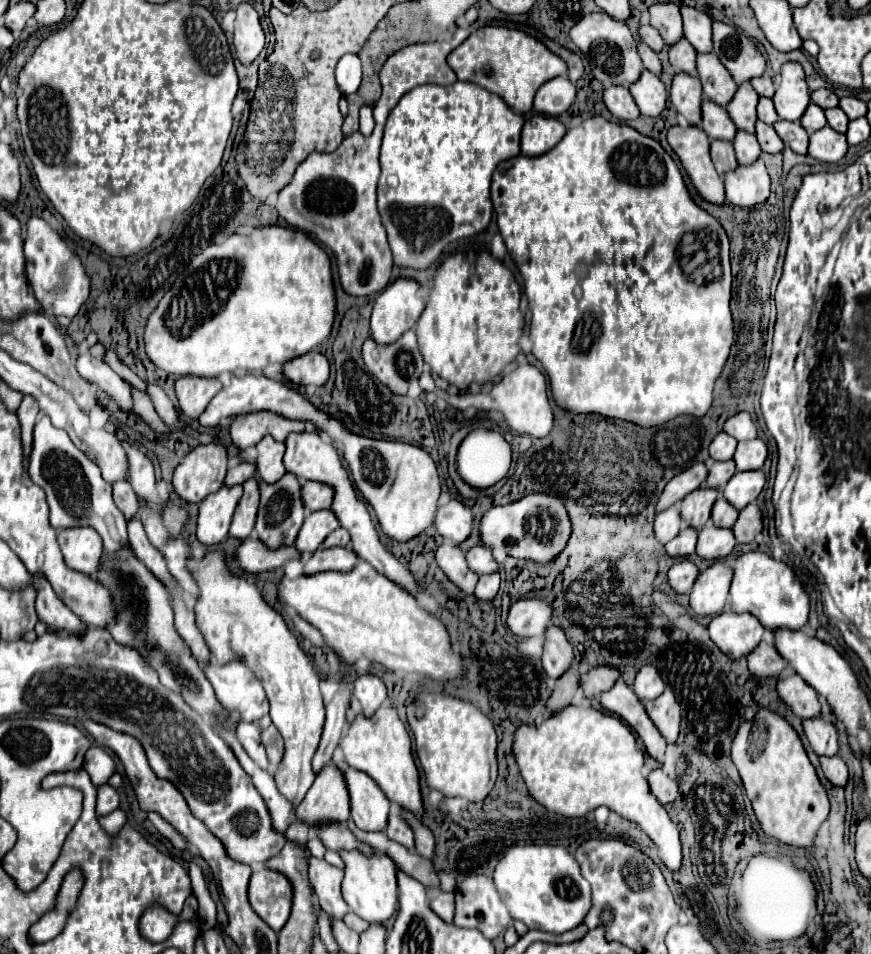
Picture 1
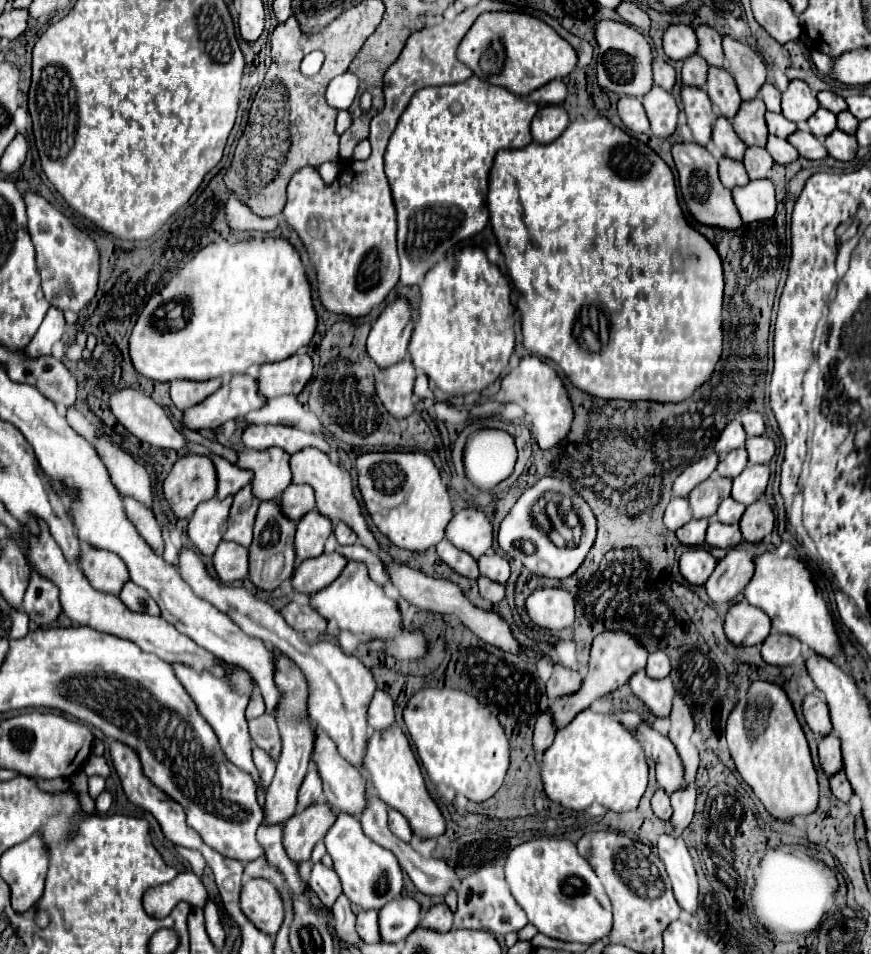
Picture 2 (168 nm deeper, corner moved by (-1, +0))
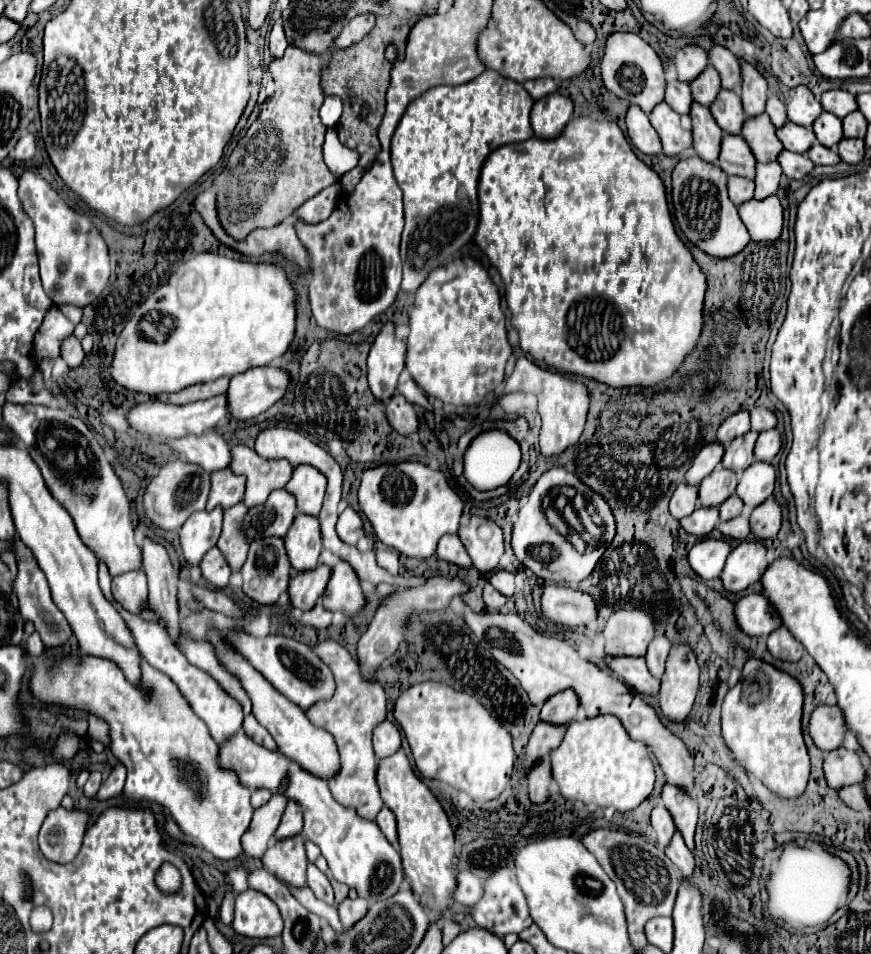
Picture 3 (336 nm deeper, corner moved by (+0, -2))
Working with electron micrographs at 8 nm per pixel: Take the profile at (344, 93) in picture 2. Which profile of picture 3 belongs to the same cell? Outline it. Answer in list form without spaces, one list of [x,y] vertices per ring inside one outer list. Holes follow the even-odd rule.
[[[334,94],[326,96],[326,100],[324,100],[322,108],[320,108],[320,118],[322,118],[324,126],[334,128],[338,124],[340,116],[342,116],[342,108],[344,108],[344,104],[342,104],[340,96],[334,96]]]

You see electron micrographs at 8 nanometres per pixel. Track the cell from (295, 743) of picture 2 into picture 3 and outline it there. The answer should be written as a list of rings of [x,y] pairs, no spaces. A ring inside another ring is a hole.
[[[282,792],[272,794],[272,798],[254,810],[254,818],[250,828],[246,830],[242,842],[244,842],[244,852],[250,858],[262,858],[264,850],[270,846],[276,826],[280,824],[280,818],[286,810],[286,796]]]

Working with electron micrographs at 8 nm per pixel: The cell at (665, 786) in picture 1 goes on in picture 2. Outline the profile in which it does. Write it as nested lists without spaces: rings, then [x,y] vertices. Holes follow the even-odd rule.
[[[661,788],[651,798],[651,808],[653,808],[657,818],[661,818],[661,820],[669,820],[671,818],[671,802],[669,802],[669,796]]]

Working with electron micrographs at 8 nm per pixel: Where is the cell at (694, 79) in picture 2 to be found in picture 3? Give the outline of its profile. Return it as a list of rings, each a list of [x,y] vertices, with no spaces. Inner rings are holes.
[[[706,66],[704,74],[696,76],[690,82],[690,90],[692,90],[692,98],[704,106],[710,106],[712,100],[716,98],[718,90],[720,90],[720,76],[716,74],[716,70],[712,66]]]

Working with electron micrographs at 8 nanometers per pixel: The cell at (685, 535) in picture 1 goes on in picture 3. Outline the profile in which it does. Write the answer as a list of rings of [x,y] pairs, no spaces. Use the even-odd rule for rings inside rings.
[[[696,508],[692,516],[680,520],[680,526],[696,536],[696,538],[706,538],[718,524],[718,510],[716,508]]]

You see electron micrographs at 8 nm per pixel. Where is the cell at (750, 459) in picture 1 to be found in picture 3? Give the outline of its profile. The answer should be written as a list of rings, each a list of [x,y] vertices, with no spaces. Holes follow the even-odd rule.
[[[768,430],[764,434],[758,436],[756,440],[756,448],[754,448],[754,456],[756,460],[762,460],[762,462],[772,462],[772,458],[778,454],[782,442],[780,442],[780,434],[776,430]]]

